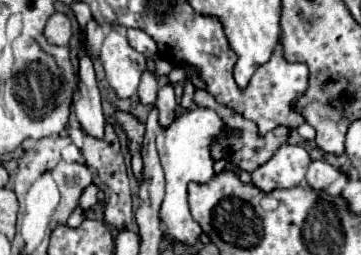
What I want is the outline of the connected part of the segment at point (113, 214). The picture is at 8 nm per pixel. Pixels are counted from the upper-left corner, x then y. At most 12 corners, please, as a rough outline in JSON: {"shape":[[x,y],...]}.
{"shape":[[85,134],[83,156],[109,188],[105,220],[125,228],[133,218],[121,144]]}

